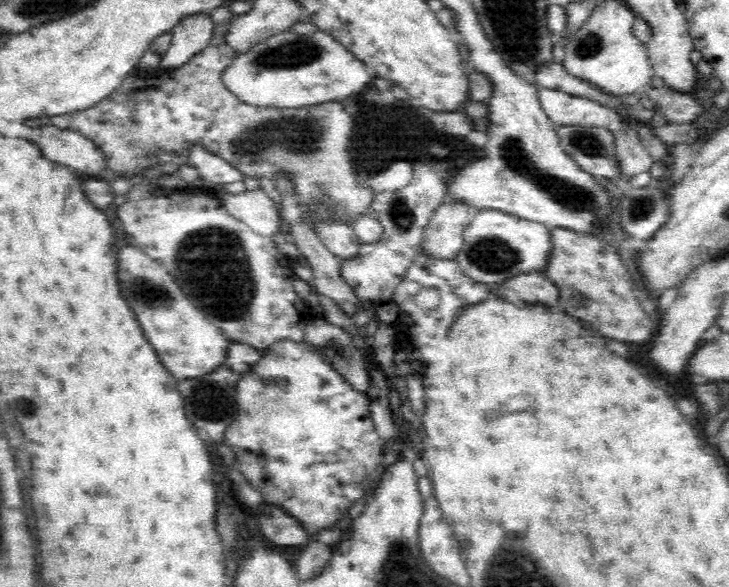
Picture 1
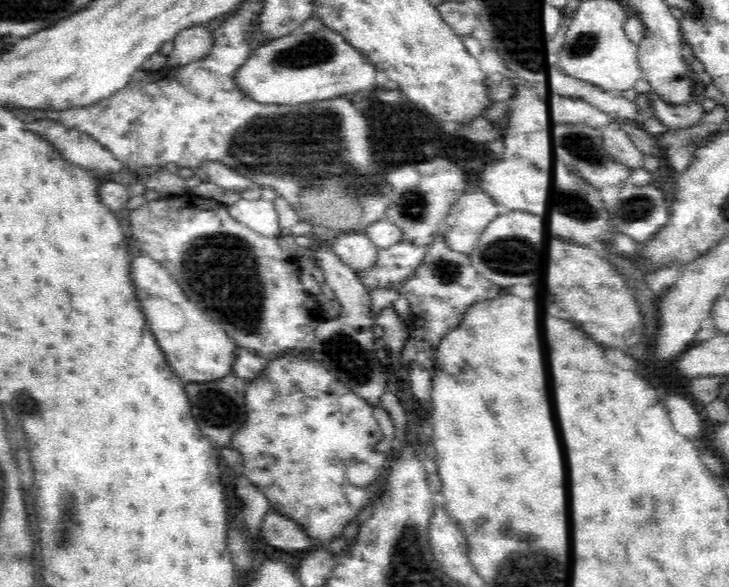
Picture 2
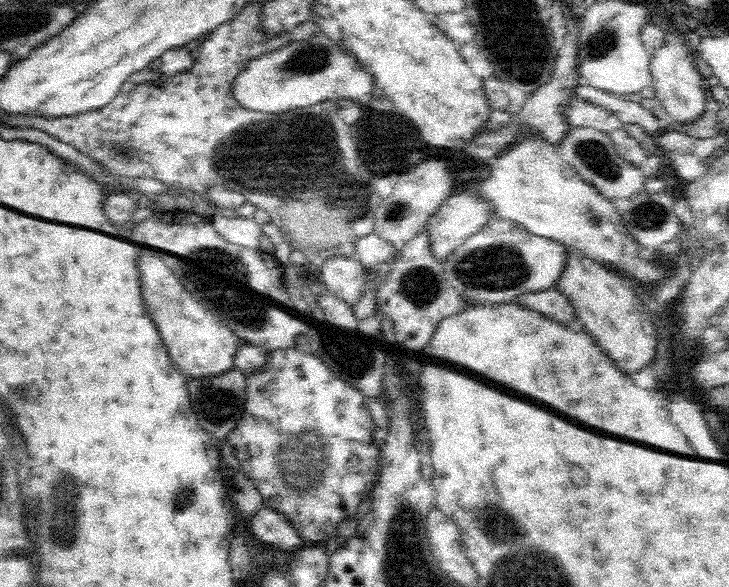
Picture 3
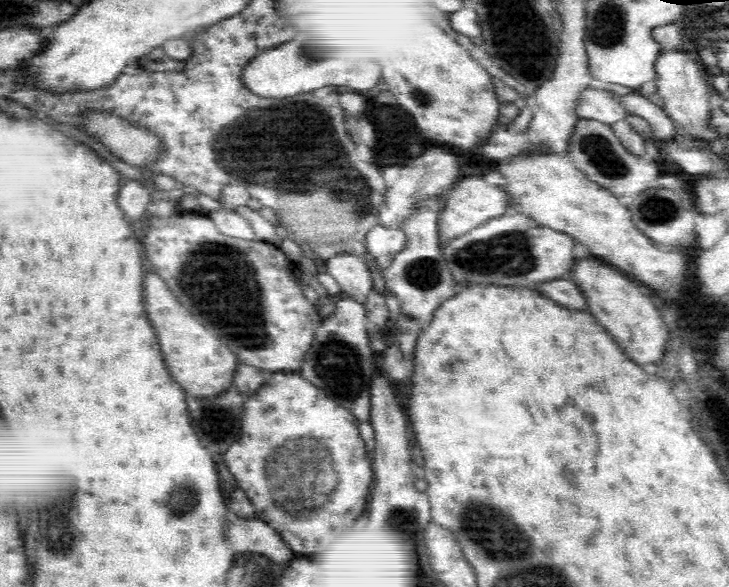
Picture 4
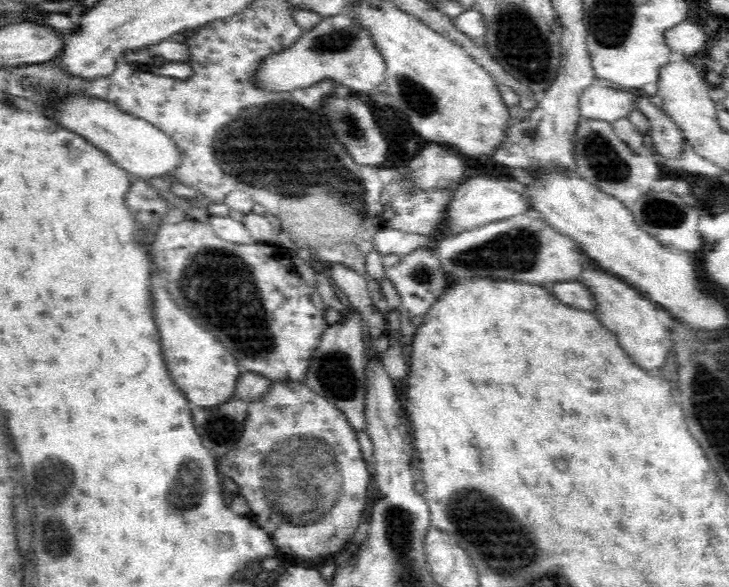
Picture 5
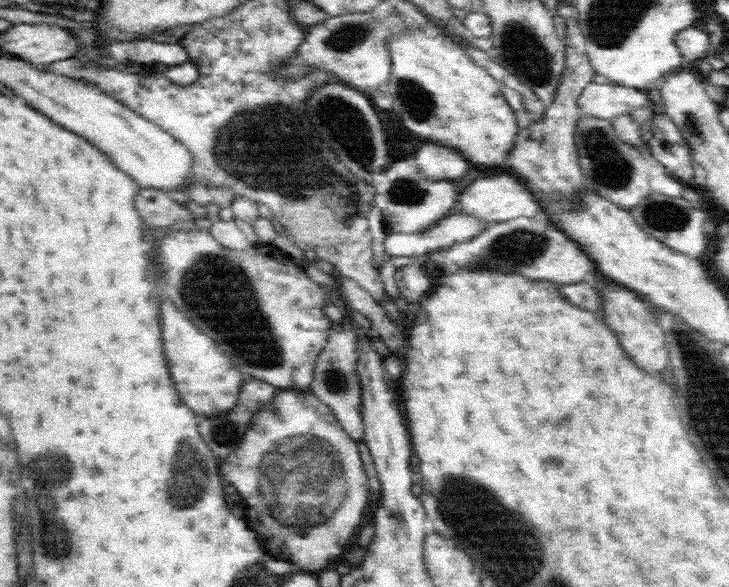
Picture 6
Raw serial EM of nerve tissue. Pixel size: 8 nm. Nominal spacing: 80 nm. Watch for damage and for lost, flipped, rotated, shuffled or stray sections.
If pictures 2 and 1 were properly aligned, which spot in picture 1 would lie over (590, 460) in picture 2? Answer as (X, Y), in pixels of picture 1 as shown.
(607, 460)

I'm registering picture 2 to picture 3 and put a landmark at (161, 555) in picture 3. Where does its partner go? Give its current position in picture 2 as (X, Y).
(163, 562)

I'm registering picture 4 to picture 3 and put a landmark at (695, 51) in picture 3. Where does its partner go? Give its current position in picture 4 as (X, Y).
(697, 46)

